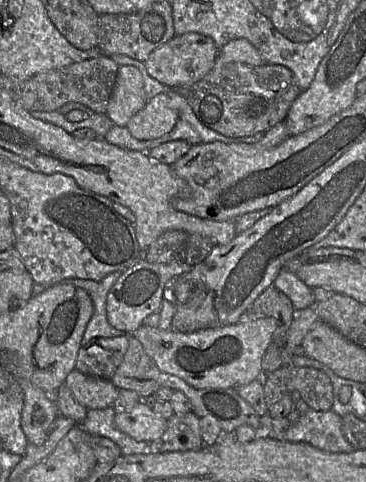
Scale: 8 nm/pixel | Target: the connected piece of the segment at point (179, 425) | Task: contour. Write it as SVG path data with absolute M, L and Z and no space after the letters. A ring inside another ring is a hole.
M192 411L185 414L173 414L167 419L165 431L148 443L150 453L196 450L203 446L199 417Z

